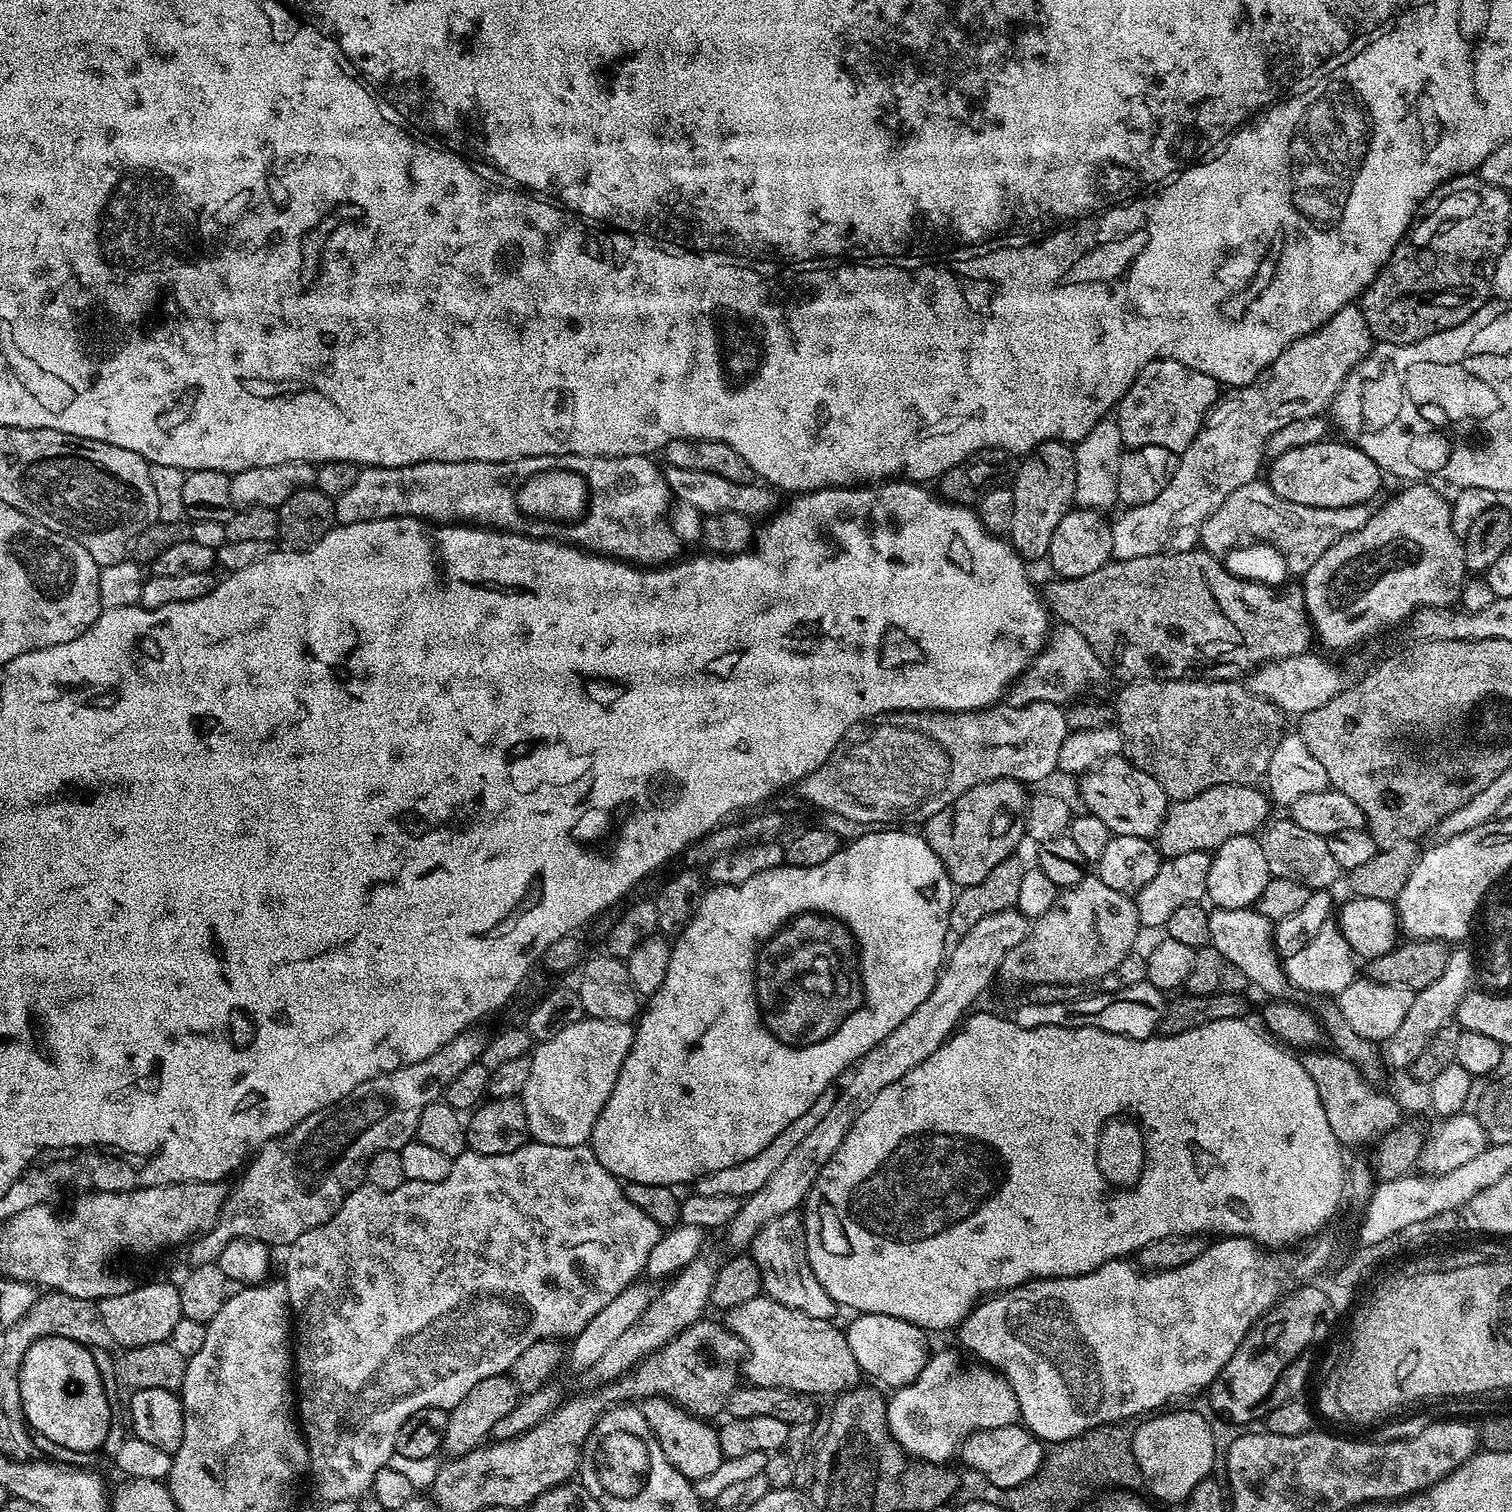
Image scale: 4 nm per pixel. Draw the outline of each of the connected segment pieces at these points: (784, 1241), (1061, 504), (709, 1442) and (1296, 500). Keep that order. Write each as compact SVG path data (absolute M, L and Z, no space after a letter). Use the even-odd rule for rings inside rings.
M799 1211L787 1212L771 1220L750 1245L750 1258L760 1271L760 1283L763 1295L771 1300L782 1302L790 1310L802 1310L802 1314L810 1314L810 1318L832 1320L838 1306L826 1290L808 1271L808 1261L805 1257L804 1218Z
M1044 440L1019 461L1010 487L1014 494L1014 518L1010 543L1028 562L1043 561L1058 522L1074 506L1076 498L1076 454L1065 441Z
M663 1396L647 1397L643 1401L642 1411L671 1466L686 1479L695 1482L706 1478L709 1474L714 1474L714 1470L718 1470L720 1463L725 1460L719 1431L715 1427L711 1428L707 1419L693 1416Z
M1325 438L1313 444L1291 448L1275 457L1271 461L1273 464L1269 463L1266 468L1266 483L1270 490L1278 498L1298 506L1341 508L1368 504L1371 496L1380 488L1380 467L1366 458L1360 448L1340 438L1332 439Z

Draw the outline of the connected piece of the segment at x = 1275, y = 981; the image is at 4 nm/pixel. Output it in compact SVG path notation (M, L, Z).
M1216 908L1208 914L1208 944L1222 958L1227 958L1246 974L1249 985L1254 989L1261 988L1268 998L1283 997L1284 991L1289 991L1290 985L1284 976L1284 965L1278 955L1276 945L1272 942L1274 931L1273 921L1251 908Z

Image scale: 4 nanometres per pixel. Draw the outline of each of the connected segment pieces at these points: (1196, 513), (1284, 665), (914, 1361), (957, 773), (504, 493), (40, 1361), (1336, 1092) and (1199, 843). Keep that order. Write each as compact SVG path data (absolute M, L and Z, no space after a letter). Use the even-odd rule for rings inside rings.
M1353 302L1342 306L1342 310L1338 310L1338 314L1334 314L1334 318L1330 318L1316 332L1298 338L1289 348L1282 350L1282 354L1278 354L1278 358L1274 358L1274 362L1266 366L1262 374L1258 374L1253 384L1225 391L1205 416L1194 442L1190 442L1188 449L1179 453L1176 473L1174 478L1170 478L1166 490L1162 490L1154 502L1133 508L1125 507L1124 513L1111 521L1113 557L1129 560L1160 556L1163 552L1193 551L1200 543L1200 527L1210 518L1210 514L1214 514L1214 510L1218 510L1218 506L1222 506L1222 502L1226 502L1226 498L1230 498L1238 486L1251 484L1259 477L1256 476L1259 472L1261 475L1270 437L1282 426L1290 426L1290 422L1298 418L1321 415L1331 405L1344 379L1373 347L1374 337L1364 311L1360 309L1359 303Z
M1312 655L1287 656L1285 660L1274 660L1271 664L1262 664L1247 677L1246 687L1254 695L1275 704L1284 714L1289 712L1303 714L1310 710L1318 710L1318 706L1326 706L1330 698L1344 691L1346 681L1338 665L1331 664L1320 656Z
M862 1312L851 1318L853 1320L846 1327L844 1337L850 1354L854 1354L854 1362L858 1362L865 1377L873 1376L877 1385L889 1384L889 1389L895 1390L914 1382L914 1378L922 1374L930 1355L929 1337L924 1329L902 1318L890 1318L890 1314Z
M1001 702L990 708L982 708L978 712L894 712L881 715L873 719L871 723L861 722L851 728L838 742L838 746L830 754L830 758L817 772L812 772L800 781L798 791L800 796L808 804L821 808L821 813L841 816L848 820L849 825L868 824L864 826L920 826L930 819L938 810L950 806L954 798L966 794L974 786L991 780L1019 780L1025 785L1031 786L1035 780L1044 780L1051 772L1057 771L1058 750L1062 750L1062 742L1070 731L1068 720L1064 717L1065 709L1059 704L1048 702L1034 702L1030 706L1011 708L1008 703Z
M523 456L517 460L502 462L418 462L401 468L370 468L361 467L358 478L354 478L354 486L346 490L346 494L335 497L336 524L353 524L367 520L381 520L395 516L418 516L425 522L437 524L455 524L467 522L473 526L499 528L502 532L521 532L524 536L539 536L546 540L562 540L577 545L587 551L601 556L611 556L617 560L626 560L637 566L659 566L672 561L681 555L682 541L674 534L670 520L670 493L668 483L664 481L663 471L656 469L655 459L648 456Z
M44 1336L35 1340L25 1352L19 1372L20 1408L24 1412L29 1429L37 1436L45 1436L52 1444L65 1448L68 1452L96 1452L108 1440L108 1431L112 1428L112 1404L108 1401L108 1392L104 1389L104 1380L100 1377L100 1368L96 1365L93 1349L78 1341L60 1336Z
M1305 1051L1302 1063L1306 1074L1310 1074L1310 1082L1314 1082L1314 1087L1318 1090L1318 1098L1322 1098L1326 1122L1330 1122L1330 1130L1334 1130L1334 1138L1338 1138L1341 1146L1348 1149L1356 1148L1359 1144L1371 1145L1401 1124L1400 1104L1394 1097L1387 1096L1384 1092L1372 1092L1371 1086L1360 1077L1360 1072L1356 1069L1359 1067L1353 1061L1345 1060L1343 1056L1331 1051L1318 1051Z
M1220 785L1203 790L1192 798L1169 803L1168 812L1158 833L1161 857L1190 854L1191 852L1215 852L1222 842L1235 836L1259 833L1269 823L1270 800L1259 787L1246 785Z

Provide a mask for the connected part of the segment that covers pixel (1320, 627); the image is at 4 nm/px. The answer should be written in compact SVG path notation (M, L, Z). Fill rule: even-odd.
M1412 482L1369 515L1362 530L1343 536L1302 577L1304 611L1311 631L1328 648L1352 648L1395 624L1407 621L1422 608L1447 609L1464 591L1466 569L1462 540L1451 530L1449 501L1428 482Z

